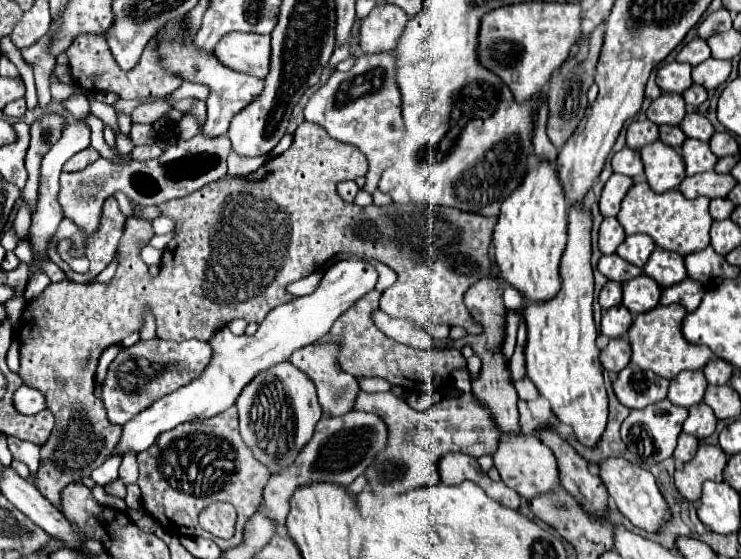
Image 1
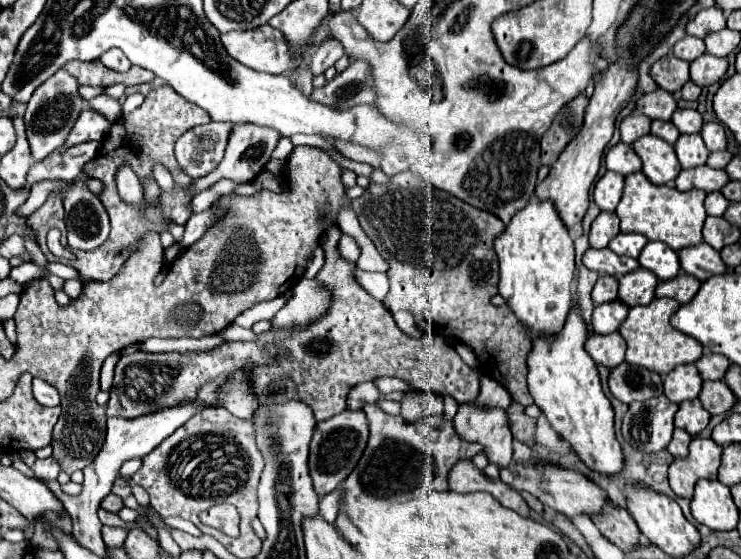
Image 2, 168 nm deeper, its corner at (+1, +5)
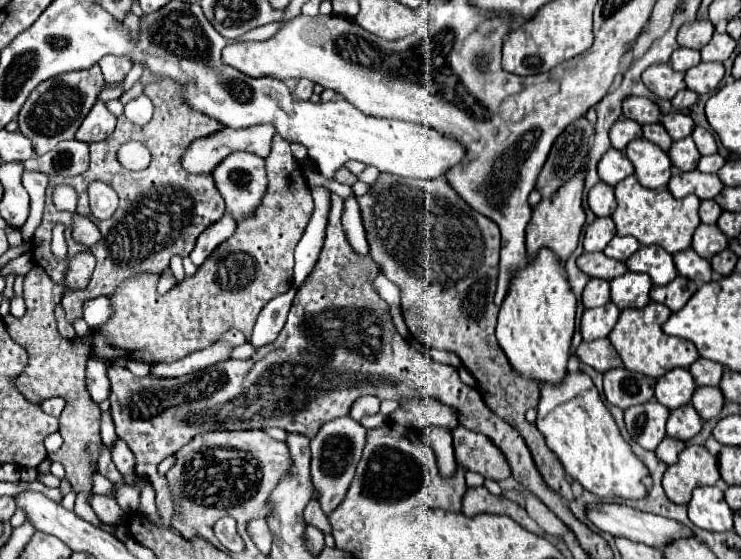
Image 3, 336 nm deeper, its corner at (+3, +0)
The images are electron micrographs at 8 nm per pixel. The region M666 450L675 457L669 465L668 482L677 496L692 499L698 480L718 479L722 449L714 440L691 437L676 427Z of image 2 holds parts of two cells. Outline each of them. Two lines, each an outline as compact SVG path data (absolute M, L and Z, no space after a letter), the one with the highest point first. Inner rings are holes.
M676 427L666 450L675 458L686 458L691 440L693 440L693 437L691 437L687 431Z
M693 437L686 458L675 458L669 465L671 490L680 497L692 499L696 482L701 479L718 479L722 449L712 439Z

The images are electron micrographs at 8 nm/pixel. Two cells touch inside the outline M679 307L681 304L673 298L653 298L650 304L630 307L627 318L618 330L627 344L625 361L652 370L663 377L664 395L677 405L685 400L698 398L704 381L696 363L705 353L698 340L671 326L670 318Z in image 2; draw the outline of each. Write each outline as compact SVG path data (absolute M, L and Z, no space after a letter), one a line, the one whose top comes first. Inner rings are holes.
M653 298L650 304L632 306L627 318L619 327L619 334L627 344L625 361L629 364L642 366L665 377L677 366L697 363L705 351L698 340L671 326L670 318L679 310L681 304L673 298Z
M696 363L677 366L663 377L663 381L664 395L677 405L685 400L698 398L704 382L696 368Z

